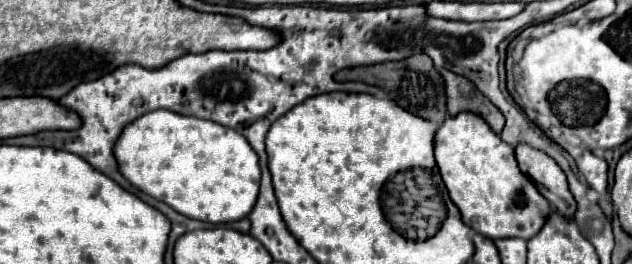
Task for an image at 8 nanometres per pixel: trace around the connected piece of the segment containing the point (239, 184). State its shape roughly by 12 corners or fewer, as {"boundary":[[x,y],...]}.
{"boundary":[[169,109],[113,145],[131,185],[207,223],[259,195],[237,131]]}

